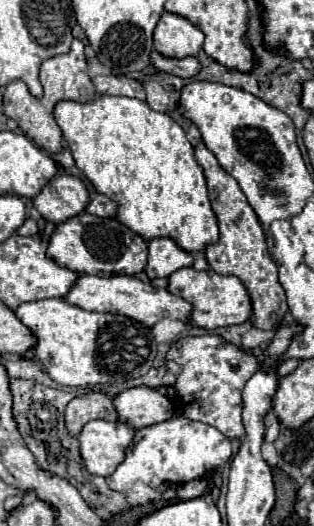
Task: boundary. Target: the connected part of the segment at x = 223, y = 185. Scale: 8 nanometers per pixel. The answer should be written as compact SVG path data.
M199 143L195 147L195 159L197 159L199 167L203 169L211 207L217 215L217 223L219 223L219 231L221 231L219 243L209 245L205 249L205 257L215 273L235 275L243 281L243 285L251 297L251 305L253 305L253 327L263 329L263 331L267 331L267 329L273 331L273 329L277 329L277 321L283 321L283 317L287 313L287 301L285 301L285 291L277 279L277 265L269 255L261 223L259 223L255 211L251 209L251 205L247 203L243 191L239 189L237 181L221 169L215 155L203 143Z

